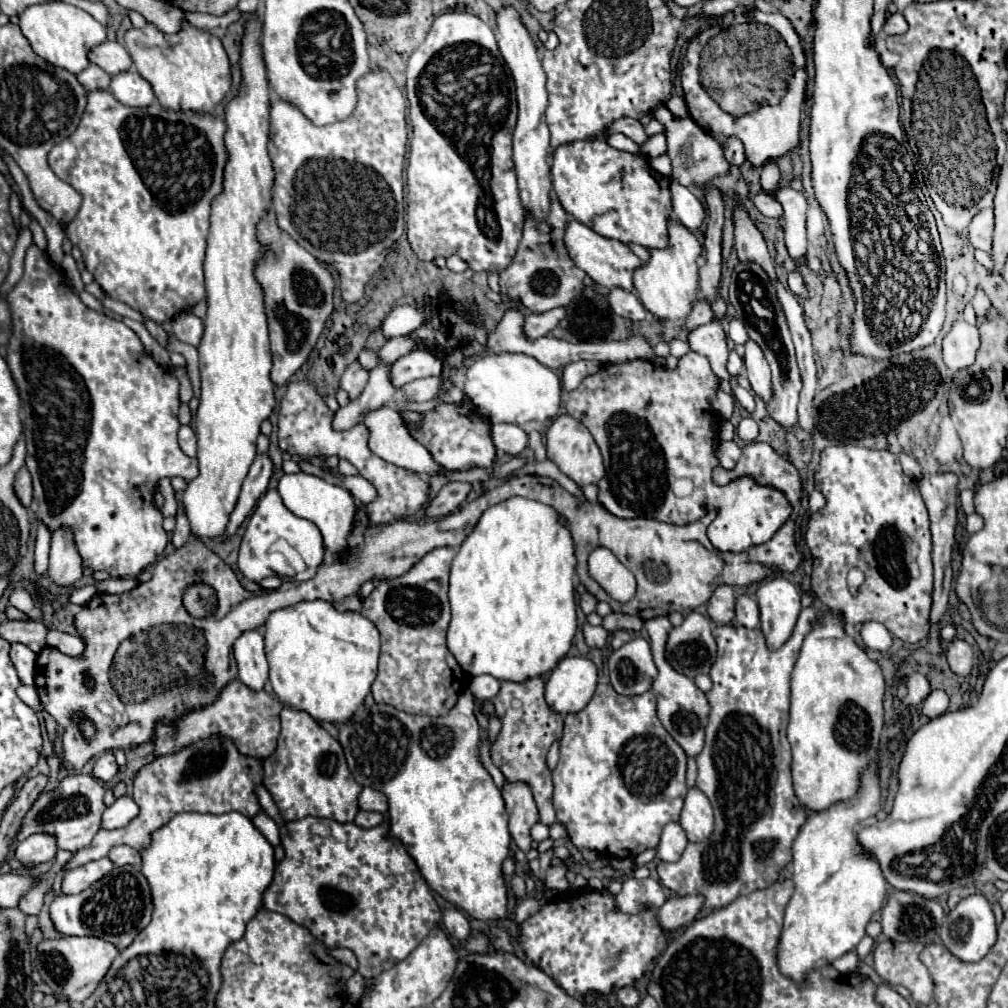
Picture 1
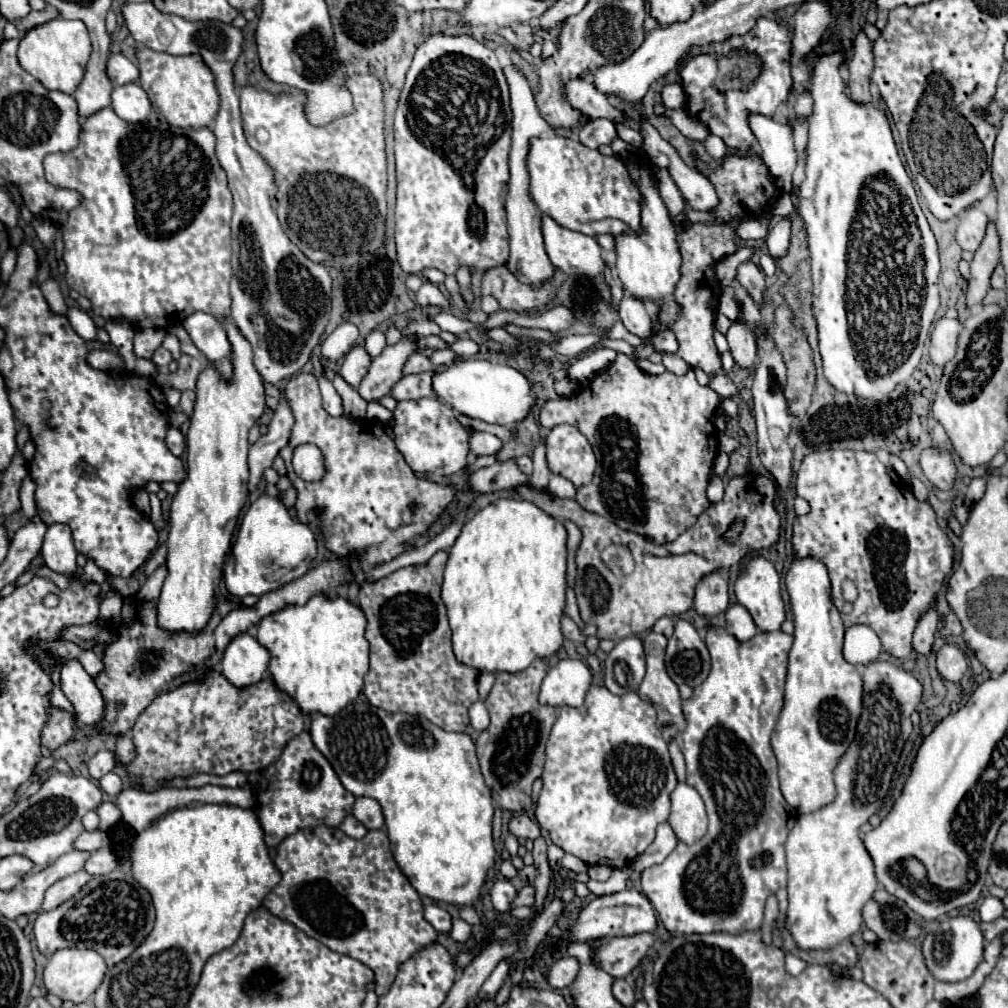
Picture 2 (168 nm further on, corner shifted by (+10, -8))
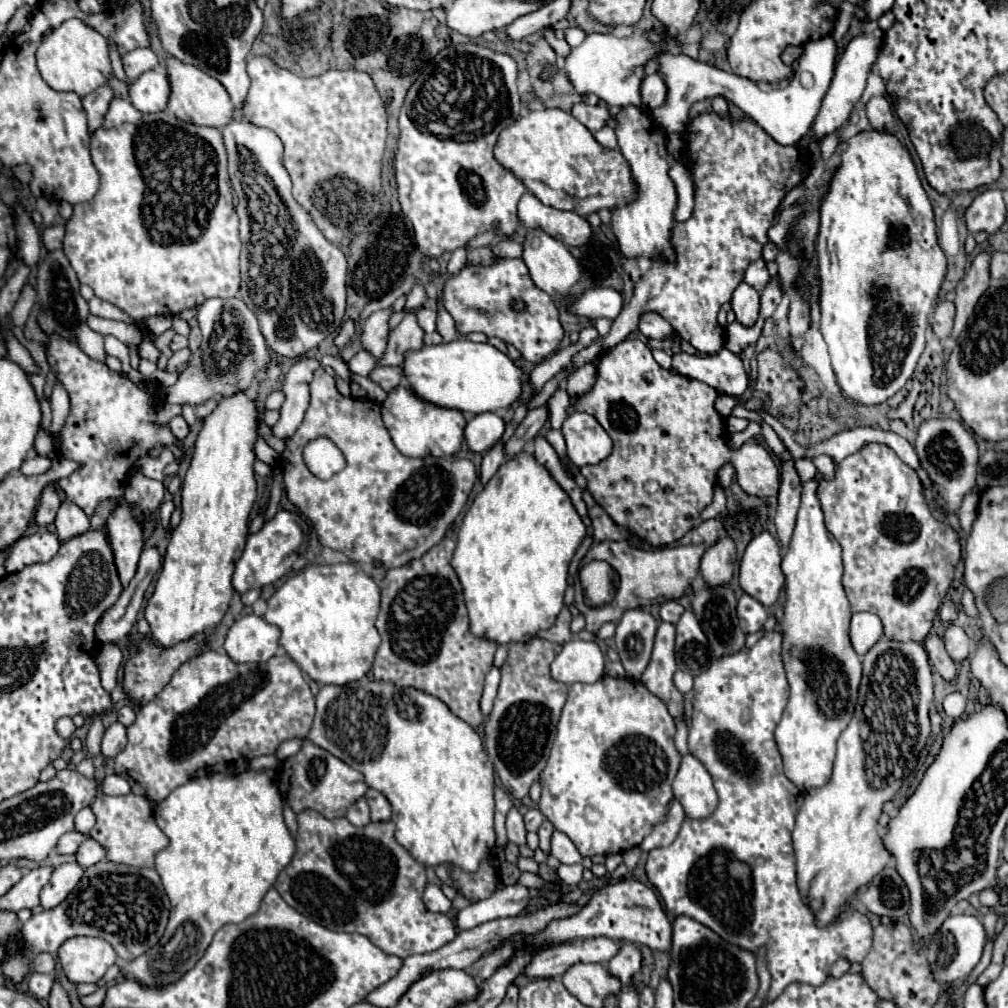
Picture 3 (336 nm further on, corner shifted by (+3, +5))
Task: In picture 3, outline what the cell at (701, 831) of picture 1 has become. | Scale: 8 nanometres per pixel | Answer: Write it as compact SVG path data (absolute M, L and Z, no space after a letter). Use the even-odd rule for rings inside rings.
M692 753L680 761L680 769L672 781L672 793L682 803L686 815L694 819L708 817L718 805L712 775Z

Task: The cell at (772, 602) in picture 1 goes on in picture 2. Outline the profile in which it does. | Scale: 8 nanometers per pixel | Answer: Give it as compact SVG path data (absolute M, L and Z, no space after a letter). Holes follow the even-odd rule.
M753 558L747 564L747 572L737 578L735 594L761 632L781 630L781 624L785 622L781 580L769 560Z

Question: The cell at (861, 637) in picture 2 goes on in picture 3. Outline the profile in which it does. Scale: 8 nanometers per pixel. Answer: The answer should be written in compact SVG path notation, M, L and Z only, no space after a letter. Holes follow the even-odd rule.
M854 613L850 621L850 641L858 655L870 651L870 647L882 637L882 621L874 613Z

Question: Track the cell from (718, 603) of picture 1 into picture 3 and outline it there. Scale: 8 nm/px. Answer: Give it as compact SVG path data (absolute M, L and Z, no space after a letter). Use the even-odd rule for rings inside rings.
M720 537L712 547L708 547L700 561L700 573L708 585L722 585L732 579L736 561L736 545L732 537Z

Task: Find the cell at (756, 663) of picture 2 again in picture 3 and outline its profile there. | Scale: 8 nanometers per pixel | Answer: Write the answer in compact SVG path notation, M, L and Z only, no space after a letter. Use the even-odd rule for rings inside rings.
M760 630L746 635L742 651L712 661L706 673L694 677L688 749L714 777L720 803L706 819L686 817L674 843L652 849L646 861L648 881L660 893L670 917L688 915L710 927L726 943L744 951L758 953L760 947L766 949L766 963L772 975L766 1001L774 1001L790 983L822 985L838 959L860 963L872 945L872 925L866 913L852 905L842 905L834 923L820 927L796 885L796 861L790 835L802 803L802 791L784 775L782 757L774 741L774 729L790 695L780 651L782 633Z

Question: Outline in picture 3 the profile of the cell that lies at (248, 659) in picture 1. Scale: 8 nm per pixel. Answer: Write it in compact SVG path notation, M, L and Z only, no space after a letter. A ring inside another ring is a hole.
M250 613L232 623L226 633L224 649L238 663L268 661L278 649L280 629Z

